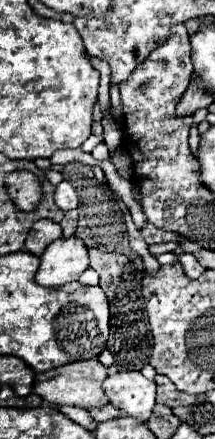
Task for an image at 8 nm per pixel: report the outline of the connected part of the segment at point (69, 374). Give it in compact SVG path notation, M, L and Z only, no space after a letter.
M78 360L78 362L70 362L64 366L58 366L54 370L36 374L36 382L34 382L34 392L38 396L42 396L46 402L50 404L58 404L58 406L80 406L84 410L90 408L102 408L108 404L106 400L106 392L102 392L102 384L106 380L106 366L102 366L98 360Z

